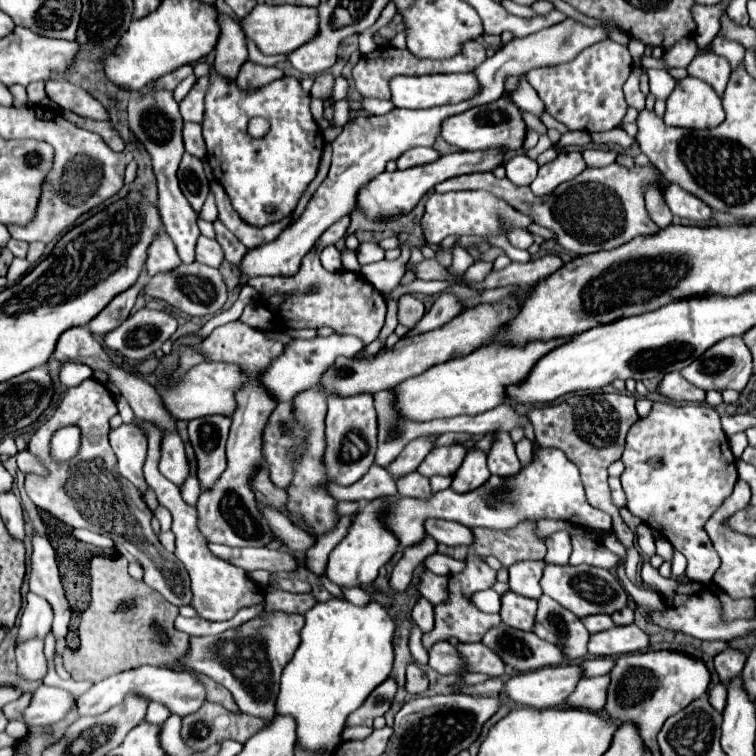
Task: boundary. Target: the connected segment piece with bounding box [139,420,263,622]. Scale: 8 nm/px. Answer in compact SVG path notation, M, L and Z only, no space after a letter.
M139 420L139 426L147 432L147 440L149 440L149 454L147 454L147 462L145 462L145 480L147 484L155 490L159 504L163 504L171 516L173 516L173 534L175 534L175 556L183 562L185 570L189 572L191 578L191 592L193 592L193 600L191 600L191 608L205 620L229 620L237 614L239 608L243 606L251 606L263 600L263 588L259 588L249 576L247 572L243 572L241 568L229 564L223 558L217 558L211 550L209 550L209 542L207 538L201 534L197 522L197 510L189 504L183 502L179 488L175 488L175 484L171 484L165 476L161 476L159 472L159 458L161 458L161 438L163 432L153 426L151 422L143 422Z

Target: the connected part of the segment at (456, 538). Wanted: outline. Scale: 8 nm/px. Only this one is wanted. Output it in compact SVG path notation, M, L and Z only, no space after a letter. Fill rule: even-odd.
M427 518L425 534L431 536L437 544L447 544L447 546L459 546L459 544L469 546L471 544L471 530L463 524L455 524L449 520Z

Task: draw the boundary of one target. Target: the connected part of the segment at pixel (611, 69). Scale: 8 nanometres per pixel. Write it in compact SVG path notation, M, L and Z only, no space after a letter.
M607 38L585 48L573 62L551 68L535 68L525 74L525 77L547 106L547 112L557 122L565 124L569 130L605 132L617 128L627 114L623 84L629 78L631 68L633 60L629 56L629 50L623 44Z

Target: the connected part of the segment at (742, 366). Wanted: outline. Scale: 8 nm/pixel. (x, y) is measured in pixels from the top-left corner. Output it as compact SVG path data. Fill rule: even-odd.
M731 336L731 338L723 338L717 344L713 344L711 348L707 348L701 358L693 360L689 366L685 366L681 370L681 376L687 382L691 382L703 390L719 390L721 392L725 388L731 388L731 390L741 392L745 388L751 372L753 372L753 366L751 366L749 348L745 346L741 336Z

